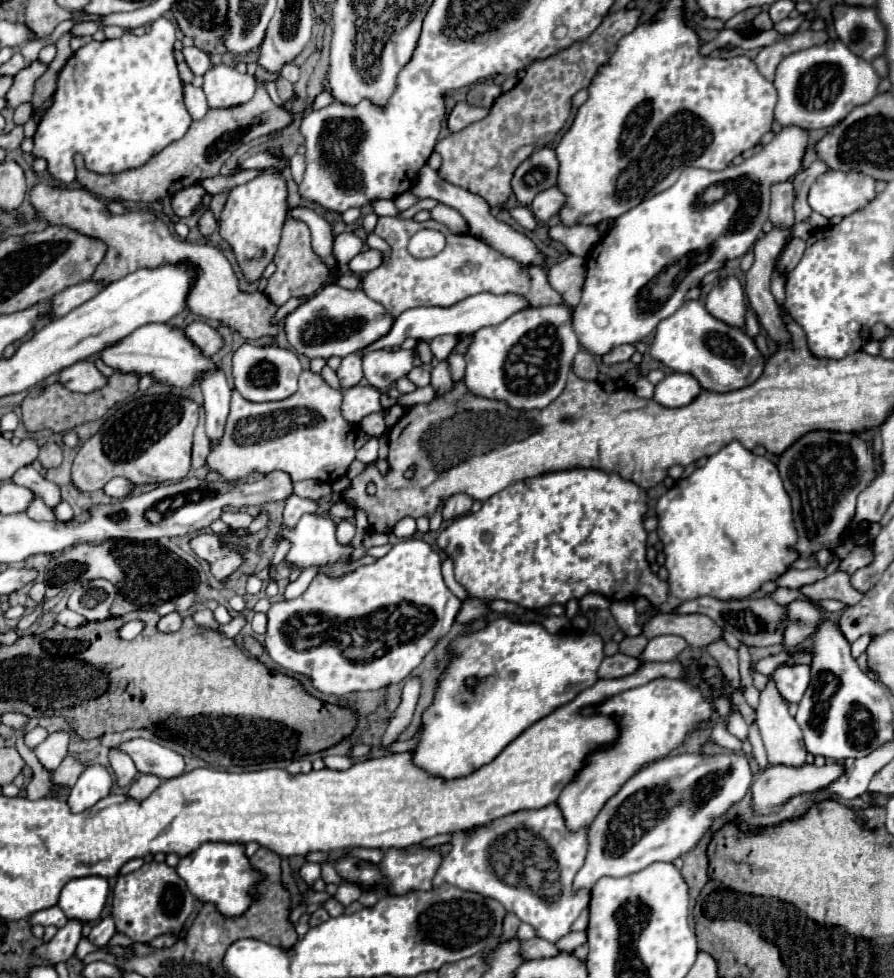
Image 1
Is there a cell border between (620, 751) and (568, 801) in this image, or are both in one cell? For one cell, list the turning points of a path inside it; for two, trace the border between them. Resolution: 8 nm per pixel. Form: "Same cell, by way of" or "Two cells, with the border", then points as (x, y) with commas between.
Same cell, by way of (582, 785)

